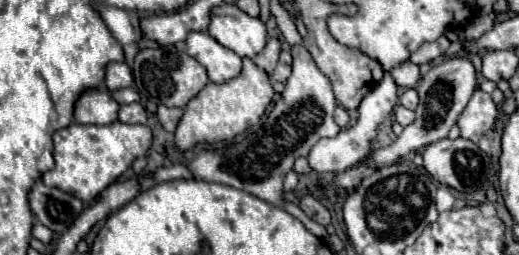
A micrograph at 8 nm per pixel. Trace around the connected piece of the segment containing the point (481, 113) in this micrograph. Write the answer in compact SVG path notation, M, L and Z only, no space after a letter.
M476 88L470 102L458 116L458 126L460 126L462 138L478 142L478 138L494 126L496 116L498 116L498 108L492 102L490 94Z

